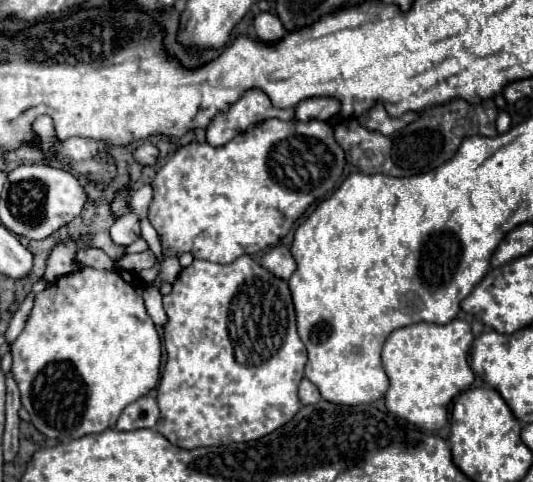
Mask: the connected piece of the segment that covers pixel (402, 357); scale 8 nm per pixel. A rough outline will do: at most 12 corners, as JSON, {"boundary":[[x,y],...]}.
{"boundary":[[463,319],[415,323],[383,347],[387,411],[447,423],[475,379]]}

